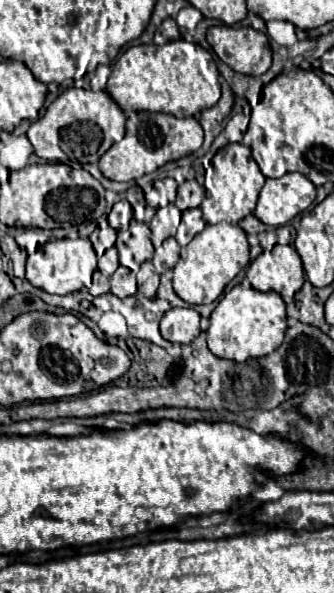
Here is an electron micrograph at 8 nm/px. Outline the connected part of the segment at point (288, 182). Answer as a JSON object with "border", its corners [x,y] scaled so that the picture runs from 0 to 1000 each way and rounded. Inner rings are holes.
{"border":[[[853,292],[835,302],[799,302],[775,325],[763,366],[793,379],[853,379],[889,359],[943,339],[943,312],[901,292]]]}

